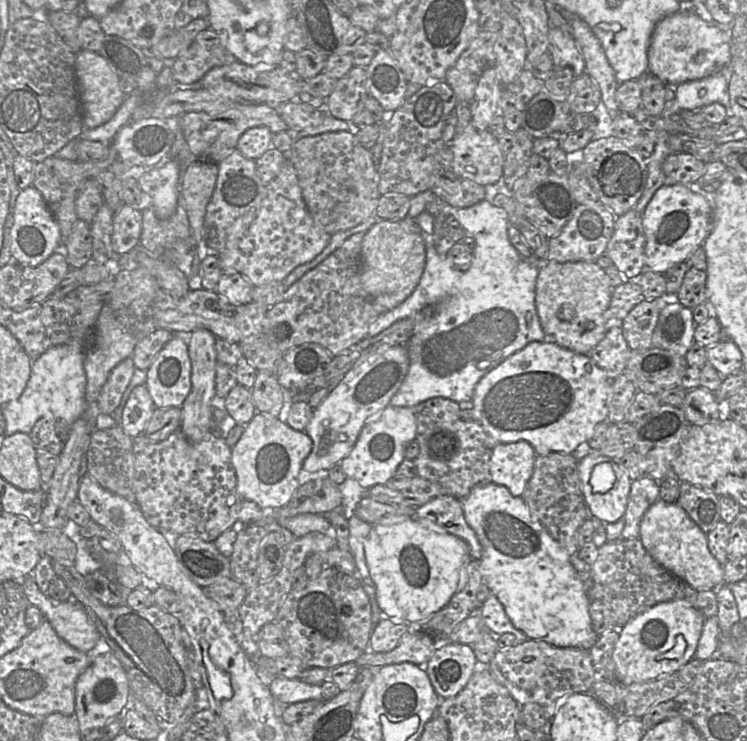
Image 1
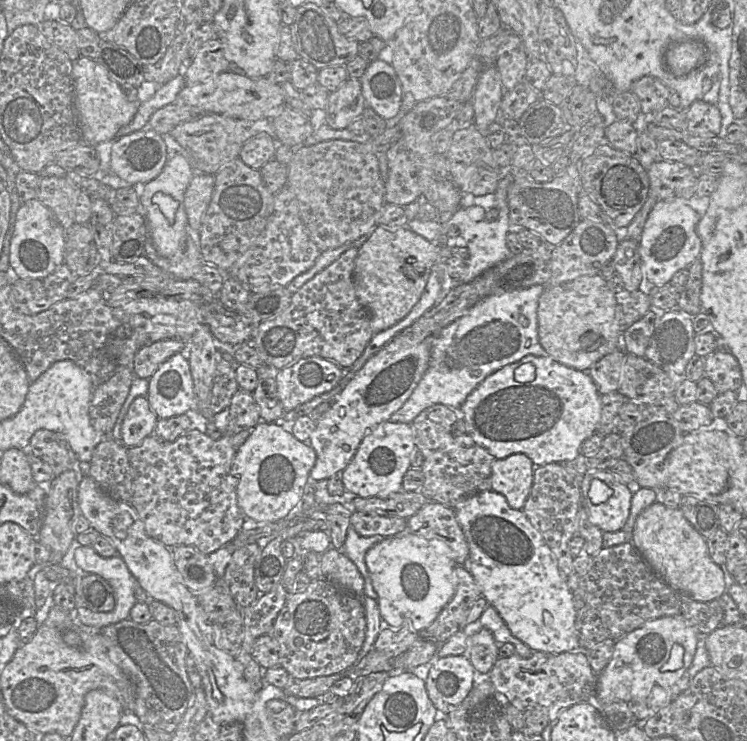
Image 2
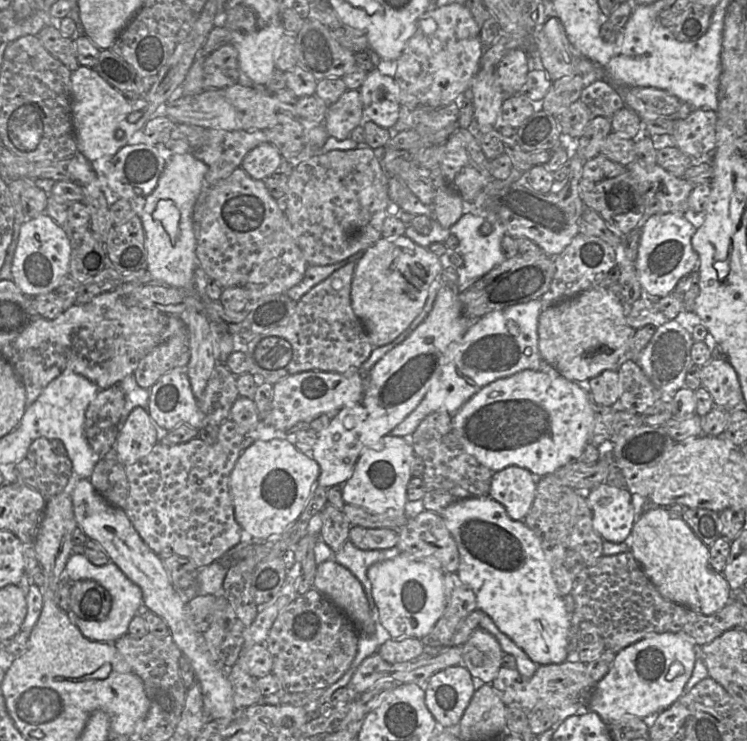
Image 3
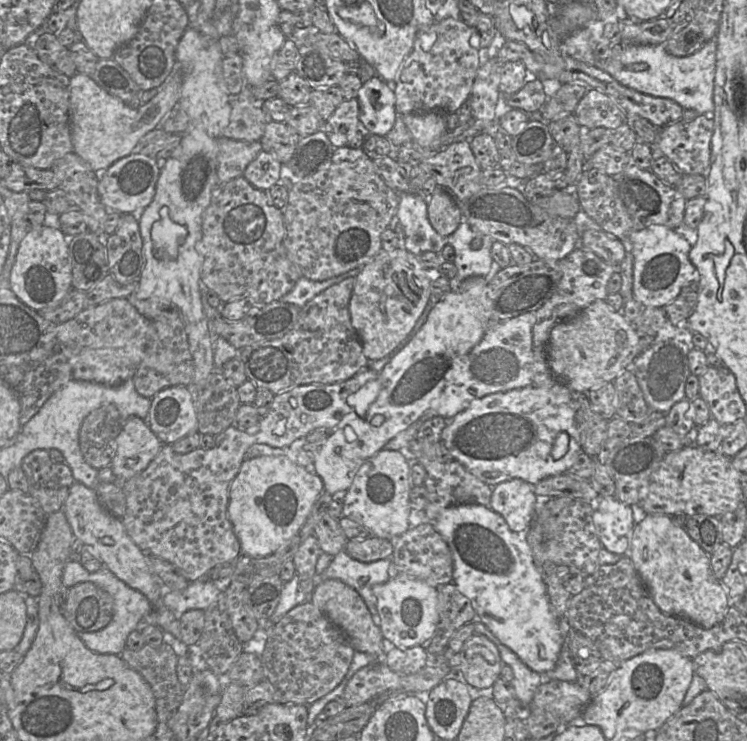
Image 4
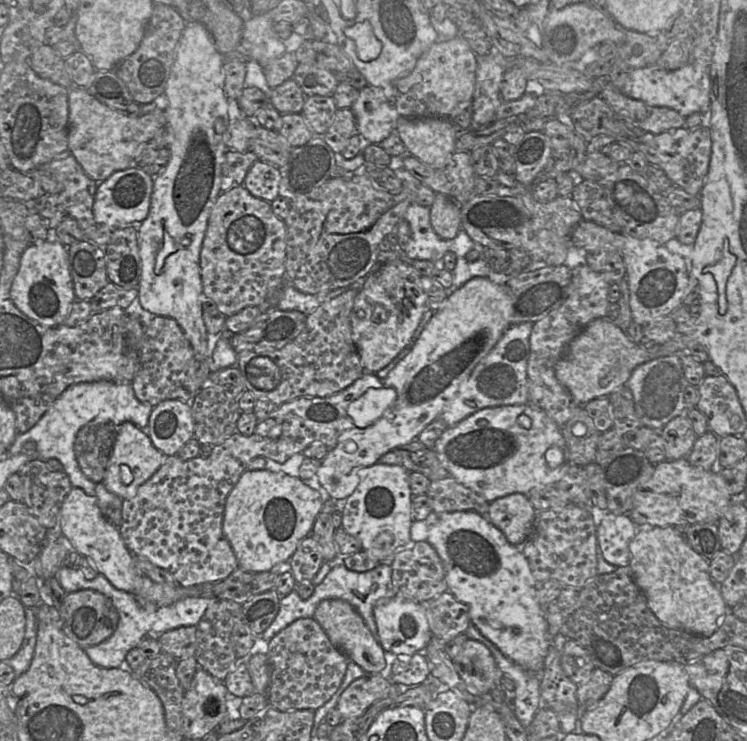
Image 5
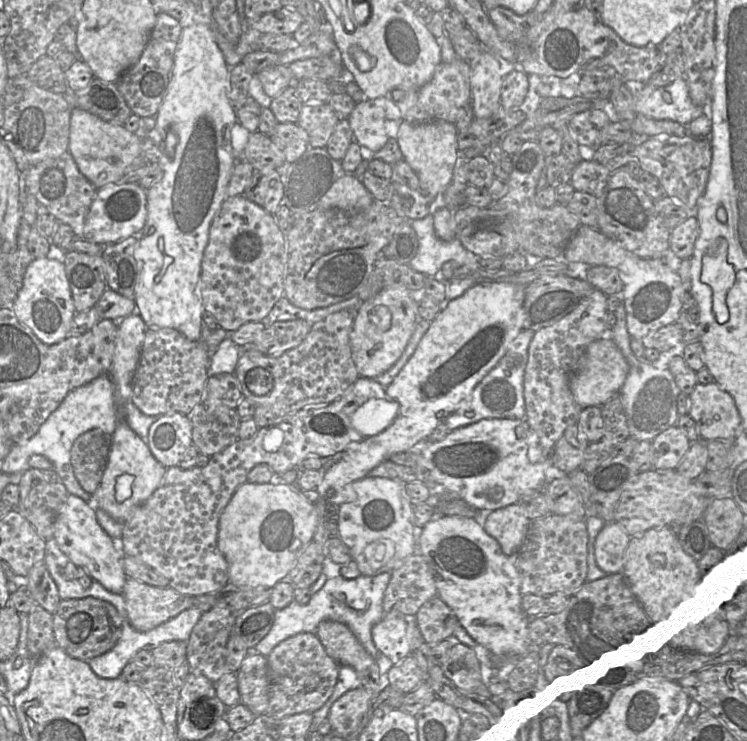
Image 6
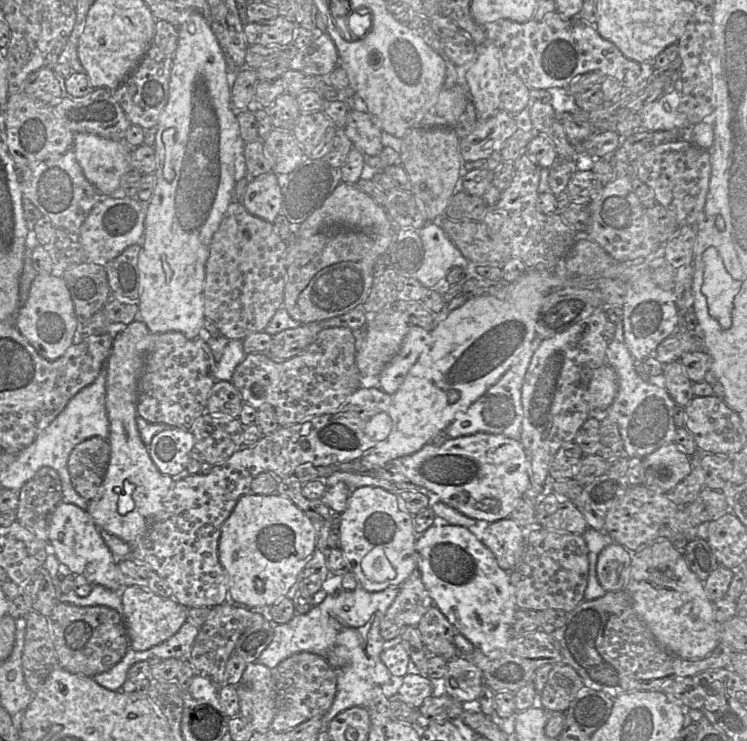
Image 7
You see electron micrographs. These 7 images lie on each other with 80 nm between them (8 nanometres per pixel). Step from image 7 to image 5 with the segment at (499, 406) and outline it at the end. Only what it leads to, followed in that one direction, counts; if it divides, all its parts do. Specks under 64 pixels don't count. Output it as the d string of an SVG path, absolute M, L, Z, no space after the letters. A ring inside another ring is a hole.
M533 324L511 325L491 352L474 368L470 377L459 387L440 413L448 427L454 426L471 414L490 407L520 405L528 402L527 366Z

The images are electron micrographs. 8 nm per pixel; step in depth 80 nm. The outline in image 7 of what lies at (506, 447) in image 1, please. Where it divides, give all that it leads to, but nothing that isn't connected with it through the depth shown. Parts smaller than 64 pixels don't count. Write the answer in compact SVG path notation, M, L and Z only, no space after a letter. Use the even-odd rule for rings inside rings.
M508 517L490 523L481 542L493 553L498 566L510 573L521 559L526 537L526 531Z

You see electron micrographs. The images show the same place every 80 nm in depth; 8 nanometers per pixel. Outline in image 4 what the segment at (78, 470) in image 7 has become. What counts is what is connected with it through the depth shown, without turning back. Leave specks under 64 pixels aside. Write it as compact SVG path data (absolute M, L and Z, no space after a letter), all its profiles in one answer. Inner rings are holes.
M113 404L93 410L82 422L79 445L87 464L94 469L108 470L121 432L120 414Z

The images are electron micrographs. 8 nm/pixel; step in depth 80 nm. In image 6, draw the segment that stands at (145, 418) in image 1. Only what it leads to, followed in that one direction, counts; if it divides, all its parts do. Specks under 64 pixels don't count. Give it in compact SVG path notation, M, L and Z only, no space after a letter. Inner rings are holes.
M121 420L113 435L108 464L99 489L92 495L95 509L102 509L115 520L124 522L131 511L143 504L162 484L166 468L152 455L147 441Z

